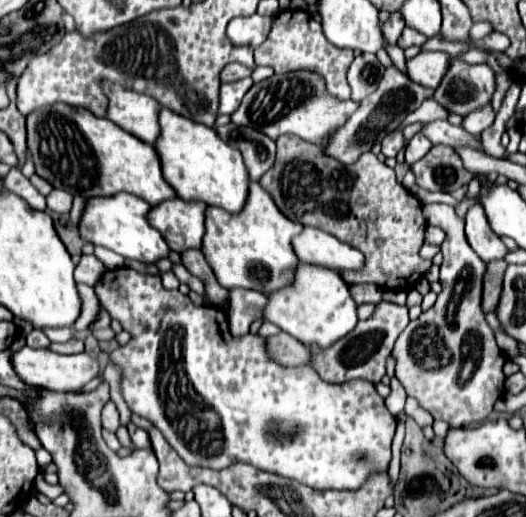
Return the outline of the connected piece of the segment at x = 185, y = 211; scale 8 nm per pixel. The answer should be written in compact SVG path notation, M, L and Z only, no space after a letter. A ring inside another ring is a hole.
M170 198L152 206L148 212L148 224L154 226L166 244L184 252L188 248L200 248L204 238L204 202L186 202L180 198Z

